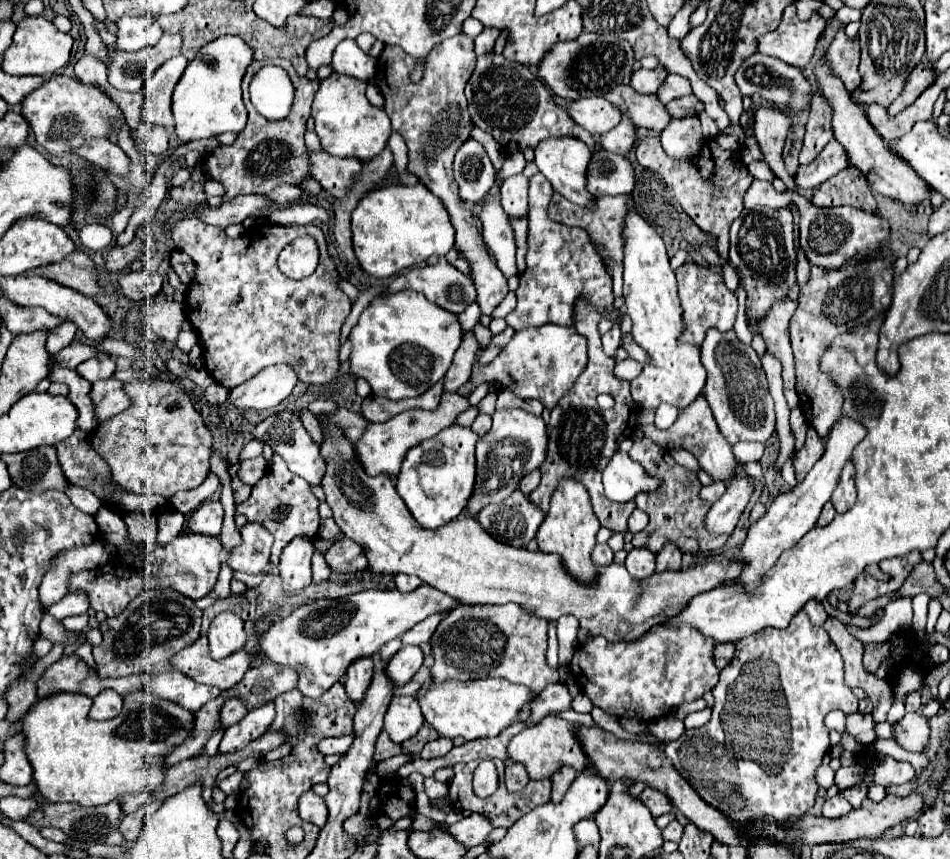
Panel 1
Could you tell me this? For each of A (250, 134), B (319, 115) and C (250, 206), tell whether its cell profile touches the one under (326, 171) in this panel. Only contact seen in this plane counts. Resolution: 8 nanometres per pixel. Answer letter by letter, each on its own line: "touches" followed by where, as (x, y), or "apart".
A: touches (308, 162)
B: touches (341, 156)
C: apart

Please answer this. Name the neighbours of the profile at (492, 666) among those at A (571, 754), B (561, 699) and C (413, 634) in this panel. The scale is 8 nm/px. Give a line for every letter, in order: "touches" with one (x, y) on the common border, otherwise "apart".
A: apart
B: touches (547, 685)
C: touches (436, 627)

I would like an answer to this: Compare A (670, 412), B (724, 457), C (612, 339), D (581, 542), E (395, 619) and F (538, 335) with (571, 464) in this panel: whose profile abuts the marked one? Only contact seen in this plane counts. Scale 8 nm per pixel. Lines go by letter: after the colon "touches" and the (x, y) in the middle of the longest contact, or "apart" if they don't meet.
A: apart
B: touches (636, 418)
C: touches (602, 349)
D: touches (586, 490)
E: apart
F: touches (582, 369)

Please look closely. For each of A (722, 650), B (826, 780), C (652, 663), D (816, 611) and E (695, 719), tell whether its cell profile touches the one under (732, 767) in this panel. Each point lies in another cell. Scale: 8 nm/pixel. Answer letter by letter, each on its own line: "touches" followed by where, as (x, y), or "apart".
A: touches (732, 657)
B: touches (814, 775)
C: touches (717, 682)
D: touches (809, 620)
E: touches (704, 723)

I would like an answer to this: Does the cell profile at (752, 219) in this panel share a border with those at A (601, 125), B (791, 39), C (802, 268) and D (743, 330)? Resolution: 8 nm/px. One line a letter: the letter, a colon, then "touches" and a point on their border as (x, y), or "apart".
A: apart
B: apart
C: touches (795, 265)
D: touches (746, 297)

